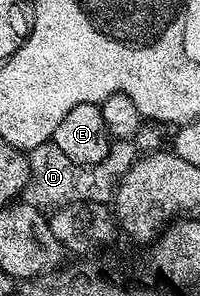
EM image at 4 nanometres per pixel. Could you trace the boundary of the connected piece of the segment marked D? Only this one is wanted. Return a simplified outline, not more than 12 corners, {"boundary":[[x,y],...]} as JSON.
{"boundary":[[177,122],[141,126],[94,166],[53,142],[28,155],[21,201],[45,212],[105,205],[142,150],[159,151]]}

